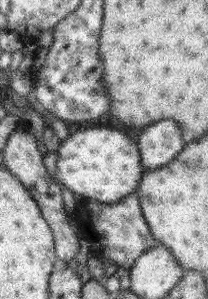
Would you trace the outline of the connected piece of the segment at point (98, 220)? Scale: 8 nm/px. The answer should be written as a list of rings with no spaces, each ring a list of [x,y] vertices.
[[[136,193],[111,204],[81,198],[78,203],[74,217],[79,223],[80,236],[93,242],[92,254],[111,260],[118,268],[130,270],[142,253],[158,244],[143,217]]]

